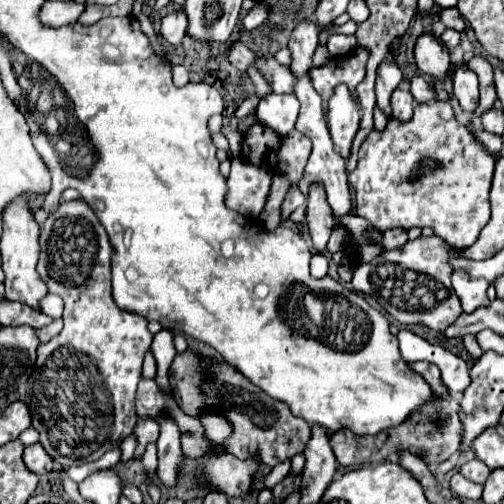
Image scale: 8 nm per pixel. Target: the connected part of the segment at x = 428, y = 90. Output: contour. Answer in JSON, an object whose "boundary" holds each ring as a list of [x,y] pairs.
{"boundary":[[[415,75],[411,77],[411,95],[415,97],[417,103],[429,103],[435,99],[435,89],[433,89],[433,79],[425,75]]]}

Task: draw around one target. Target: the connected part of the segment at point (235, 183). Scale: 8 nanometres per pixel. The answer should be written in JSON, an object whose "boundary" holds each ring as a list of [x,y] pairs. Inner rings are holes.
{"boundary":[[[239,157],[231,159],[231,173],[227,177],[227,207],[243,215],[257,217],[267,201],[271,179],[269,171],[257,169]]]}

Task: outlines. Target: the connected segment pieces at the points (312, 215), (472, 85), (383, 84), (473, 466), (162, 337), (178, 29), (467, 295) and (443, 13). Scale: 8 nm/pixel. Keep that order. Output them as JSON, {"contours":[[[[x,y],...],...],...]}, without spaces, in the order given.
{"contours":[[[[313,185],[307,197],[307,227],[313,239],[313,249],[323,253],[327,249],[327,241],[335,227],[333,211],[325,199],[325,191],[321,185]]],[[[467,63],[457,65],[457,69],[453,71],[453,89],[463,111],[473,113],[477,107],[479,89],[477,89],[477,75],[467,67]]],[[[381,61],[377,69],[377,83],[375,83],[375,93],[377,93],[377,105],[385,111],[385,115],[391,115],[389,107],[389,97],[401,83],[403,73],[395,61]]],[[[471,459],[471,461],[467,461],[467,463],[461,465],[459,473],[461,473],[463,477],[475,481],[475,483],[485,483],[487,477],[489,477],[489,473],[491,473],[491,469],[489,469],[483,461],[479,461],[479,459]]],[[[161,329],[153,337],[151,353],[153,353],[155,361],[157,361],[157,375],[155,375],[157,387],[161,389],[161,393],[171,395],[171,389],[169,389],[169,365],[171,365],[173,357],[177,355],[175,345],[173,345],[173,333],[167,331],[167,329]]],[[[183,11],[171,13],[163,17],[161,21],[161,35],[171,43],[171,45],[181,45],[181,41],[187,35],[187,17]]],[[[463,269],[453,271],[453,289],[461,299],[465,313],[471,313],[481,305],[489,305],[487,287],[489,287],[487,279],[469,277],[469,273],[463,273]]],[[[439,9],[437,17],[441,19],[441,23],[445,27],[451,27],[451,29],[457,29],[457,31],[465,29],[465,21],[463,21],[463,17],[457,9]]]]}

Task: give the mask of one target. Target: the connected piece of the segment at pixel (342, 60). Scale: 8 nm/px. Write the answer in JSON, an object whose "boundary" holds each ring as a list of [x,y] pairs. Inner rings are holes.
{"boundary":[[[355,49],[345,57],[333,57],[323,67],[311,69],[313,87],[317,89],[317,93],[325,103],[331,97],[333,87],[339,83],[349,85],[351,93],[355,93],[355,87],[365,77],[365,63],[367,63],[367,51],[363,49]]]}

